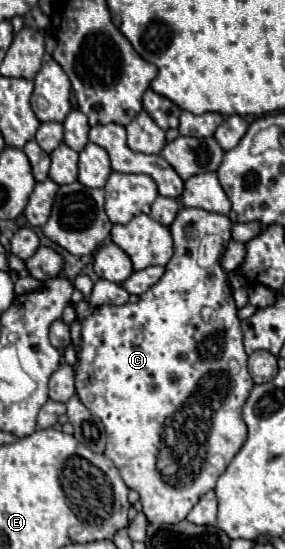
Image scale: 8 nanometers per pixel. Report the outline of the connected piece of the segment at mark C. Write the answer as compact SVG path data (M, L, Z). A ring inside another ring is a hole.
M201 208L179 210L171 224L175 254L167 262L161 280L143 292L137 304L97 306L81 322L81 354L73 366L77 396L91 414L101 418L107 432L105 456L113 460L127 488L139 494L143 514L151 524L175 524L185 520L195 502L199 502L207 490L215 488L217 478L247 438L241 408L253 388L253 380L247 372L247 354L243 350L237 306L231 298L231 286L221 266L201 268L197 264L199 242L209 234L221 234L223 240L231 240L231 220L223 214ZM203 306L217 310L215 322L207 324L201 320L199 312ZM209 378L227 378L227 384L213 388L201 386Z

